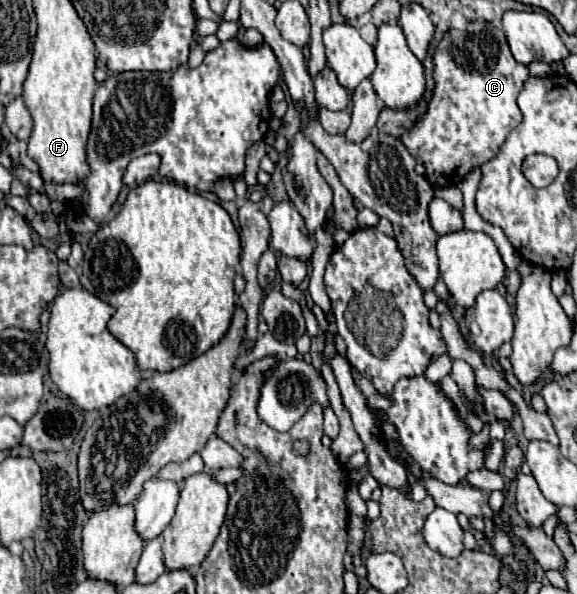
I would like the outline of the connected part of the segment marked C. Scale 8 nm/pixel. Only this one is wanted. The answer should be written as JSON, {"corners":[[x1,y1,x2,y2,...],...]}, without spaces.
{"corners":[[472,21,464,31,450,29,438,43,432,61,436,87,428,113,400,139,426,167,426,179,434,187,450,187,458,185,472,167,492,159,506,135,522,121,516,97,530,73,512,57,504,31,480,21]]}

